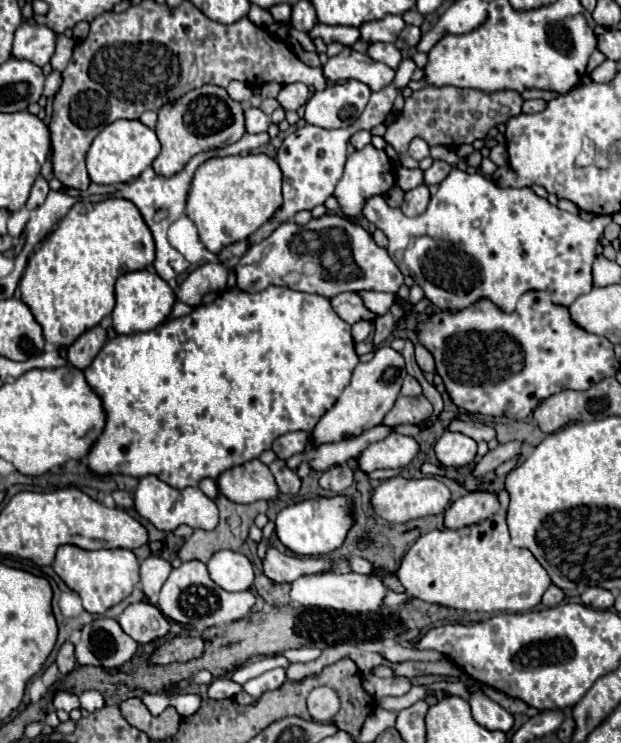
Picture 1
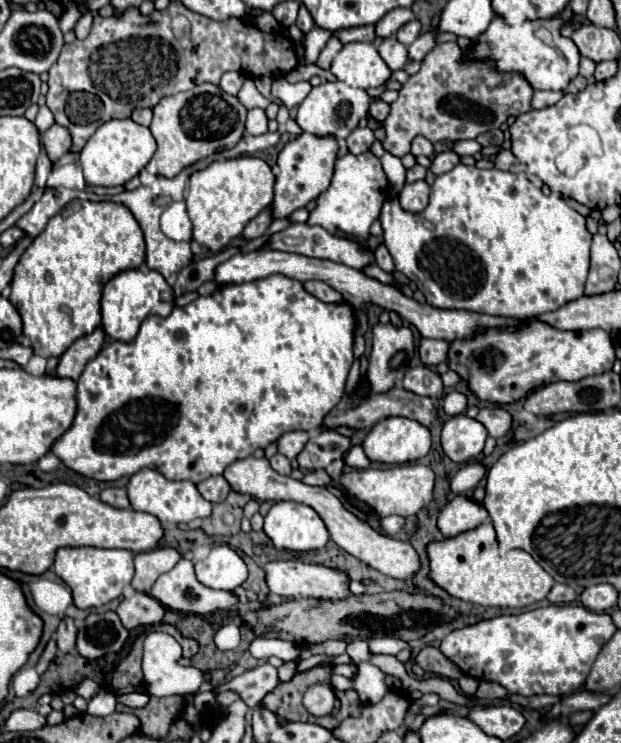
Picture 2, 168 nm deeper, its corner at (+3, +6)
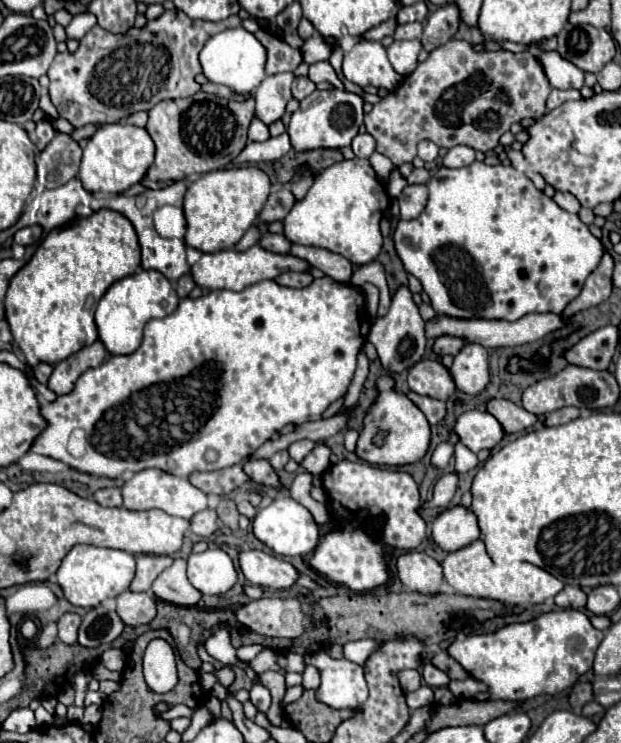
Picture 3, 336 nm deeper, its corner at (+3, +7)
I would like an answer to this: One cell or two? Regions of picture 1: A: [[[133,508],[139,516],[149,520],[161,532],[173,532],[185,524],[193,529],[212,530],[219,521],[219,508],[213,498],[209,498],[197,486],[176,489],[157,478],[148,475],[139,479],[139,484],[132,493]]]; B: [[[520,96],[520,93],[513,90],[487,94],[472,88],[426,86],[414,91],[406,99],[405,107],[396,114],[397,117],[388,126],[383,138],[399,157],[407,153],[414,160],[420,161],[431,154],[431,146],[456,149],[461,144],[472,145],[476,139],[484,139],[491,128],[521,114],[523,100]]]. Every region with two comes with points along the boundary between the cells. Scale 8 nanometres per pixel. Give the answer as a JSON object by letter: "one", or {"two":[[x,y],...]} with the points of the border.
{"A":"one","B":{"two":[[430,146],[421,137],[417,136],[407,145],[407,152]]}}

